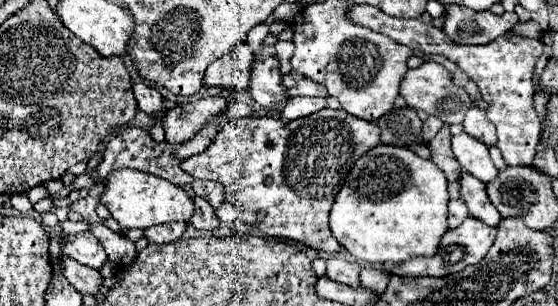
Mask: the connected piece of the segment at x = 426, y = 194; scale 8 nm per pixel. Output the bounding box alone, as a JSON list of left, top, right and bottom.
[330,144,448,264]

